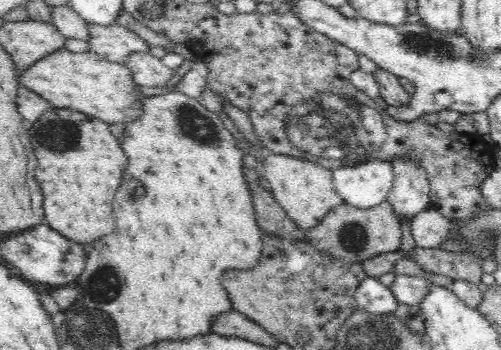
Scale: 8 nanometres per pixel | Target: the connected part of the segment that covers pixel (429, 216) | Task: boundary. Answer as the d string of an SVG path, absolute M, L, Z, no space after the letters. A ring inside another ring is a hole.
M428 206L410 218L410 232L416 246L434 248L450 240L450 224L444 214Z

